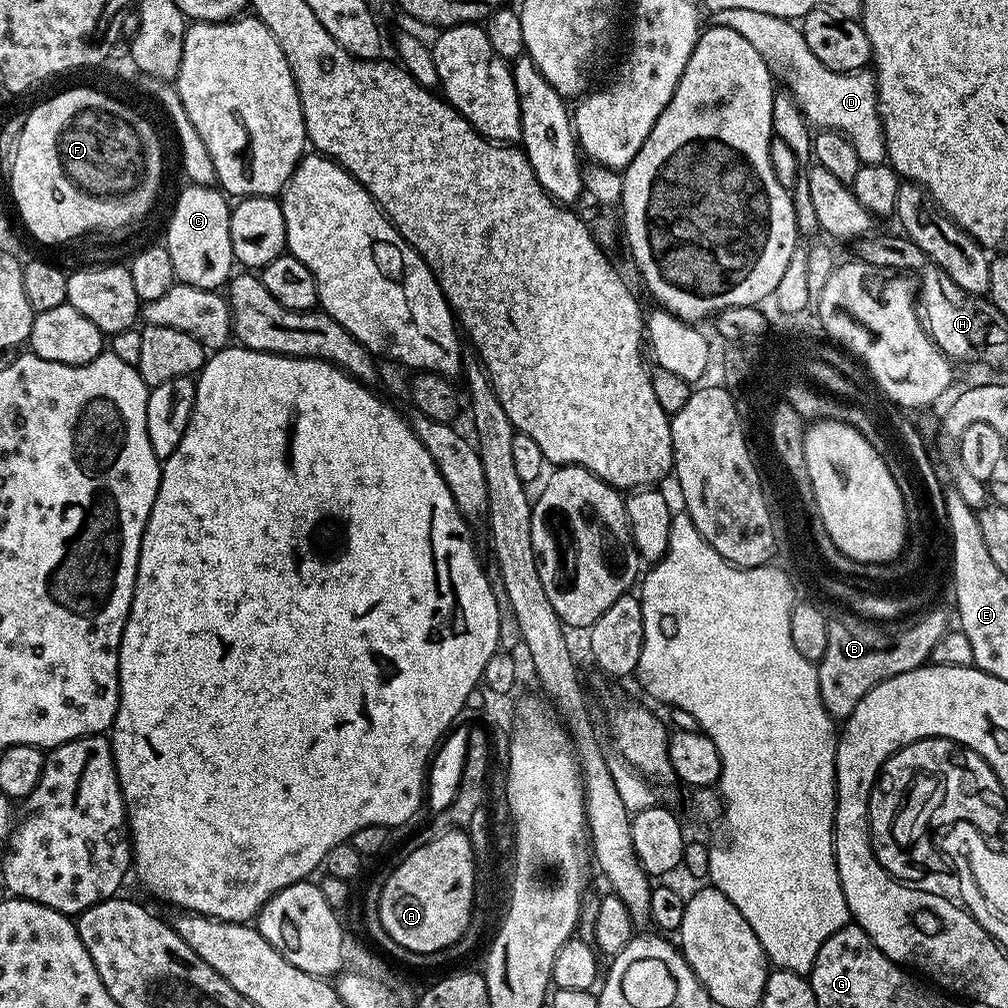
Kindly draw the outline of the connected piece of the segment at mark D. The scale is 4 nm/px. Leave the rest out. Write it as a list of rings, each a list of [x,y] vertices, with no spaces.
[[[722,10],[715,13],[715,23],[722,28],[742,34],[754,50],[766,62],[773,77],[785,80],[787,91],[798,102],[802,114],[813,129],[829,128],[848,136],[858,150],[861,164],[882,164],[887,161],[886,138],[880,121],[880,103],[876,93],[876,73],[872,70],[839,72],[822,66],[814,58],[814,50],[806,46],[803,31],[793,21],[774,18],[774,14],[762,14],[759,10]]]

